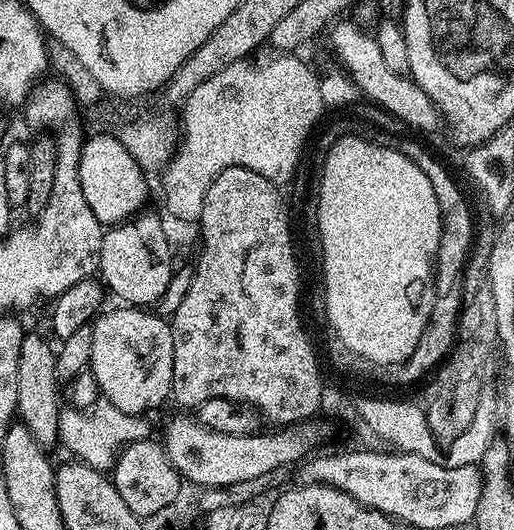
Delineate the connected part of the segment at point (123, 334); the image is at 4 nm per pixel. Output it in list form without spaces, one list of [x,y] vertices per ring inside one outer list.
[[[118,306],[115,312],[103,311],[90,328],[92,354],[88,371],[98,383],[99,393],[124,414],[150,414],[171,395],[172,330],[163,317],[138,306]]]

